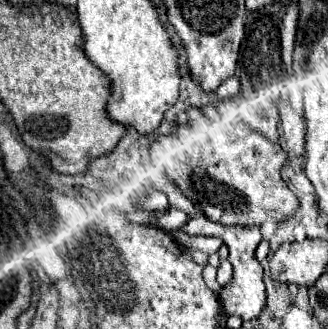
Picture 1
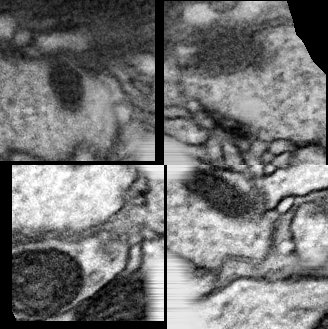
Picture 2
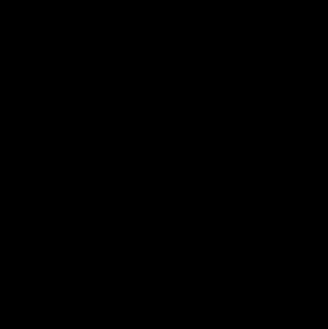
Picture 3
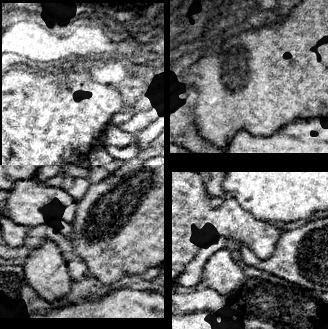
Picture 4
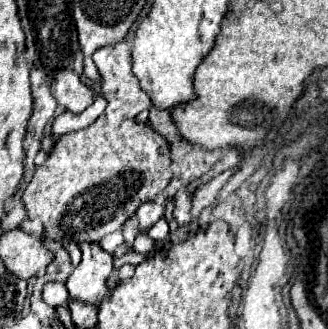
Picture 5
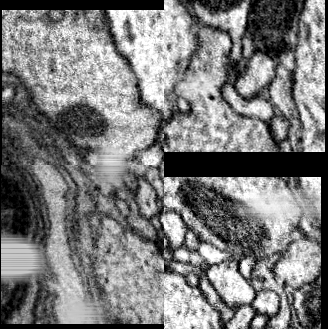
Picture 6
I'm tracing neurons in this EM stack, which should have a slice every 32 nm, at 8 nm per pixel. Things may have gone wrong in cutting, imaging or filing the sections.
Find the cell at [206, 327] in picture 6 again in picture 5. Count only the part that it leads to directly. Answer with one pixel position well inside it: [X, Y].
[179, 296]

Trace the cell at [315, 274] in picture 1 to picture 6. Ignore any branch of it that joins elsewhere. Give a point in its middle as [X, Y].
[303, 262]

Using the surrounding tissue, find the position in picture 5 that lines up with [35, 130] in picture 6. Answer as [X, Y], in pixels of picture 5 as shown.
[293, 121]

